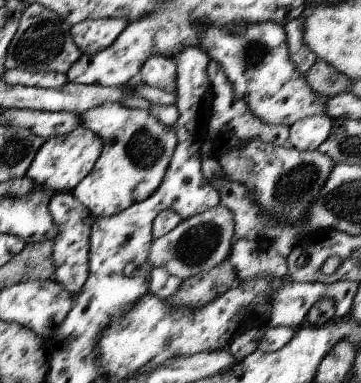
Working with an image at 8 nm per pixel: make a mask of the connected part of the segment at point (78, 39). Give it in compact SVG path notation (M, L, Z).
M128 17L83 20L70 29L73 41L83 54L93 55L107 49L129 25Z

